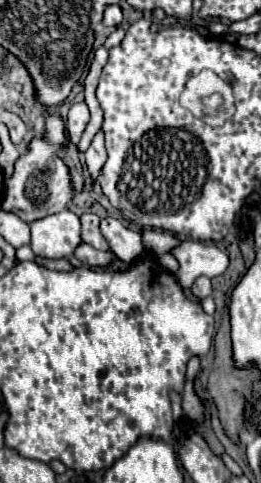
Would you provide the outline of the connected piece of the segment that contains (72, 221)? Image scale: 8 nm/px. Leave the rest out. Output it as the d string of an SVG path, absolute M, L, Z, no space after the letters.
M69 209L31 221L31 247L41 257L53 257L53 259L55 257L69 257L69 255L73 255L77 243L81 243L79 217L75 213L71 213Z

